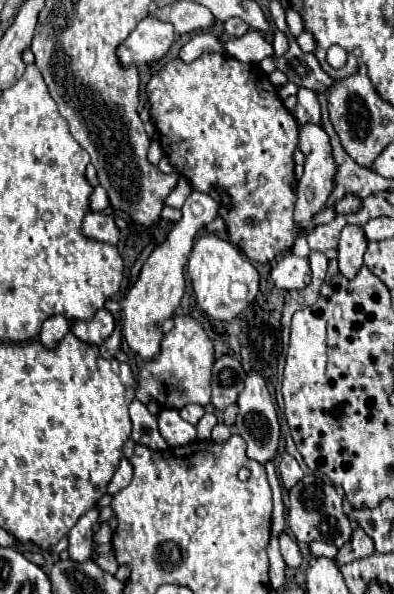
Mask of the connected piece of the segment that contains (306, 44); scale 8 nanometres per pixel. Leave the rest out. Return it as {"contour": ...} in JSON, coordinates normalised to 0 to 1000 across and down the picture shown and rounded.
{"contour":[[[772,52],[754,66],[756,76],[774,89],[797,89],[802,82],[802,72],[792,57]]]}

